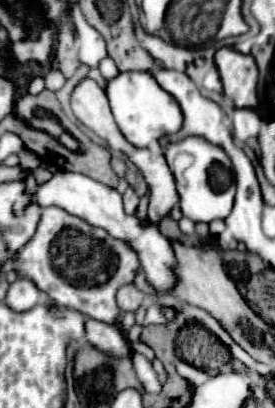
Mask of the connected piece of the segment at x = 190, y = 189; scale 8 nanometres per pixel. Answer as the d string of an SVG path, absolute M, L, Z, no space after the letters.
M186 136L184 140L166 146L164 158L174 174L176 190L180 196L180 210L186 218L190 218L192 222L212 222L216 218L224 220L232 212L236 196L236 176L234 170L228 170L232 162L220 146L210 144L202 136Z

